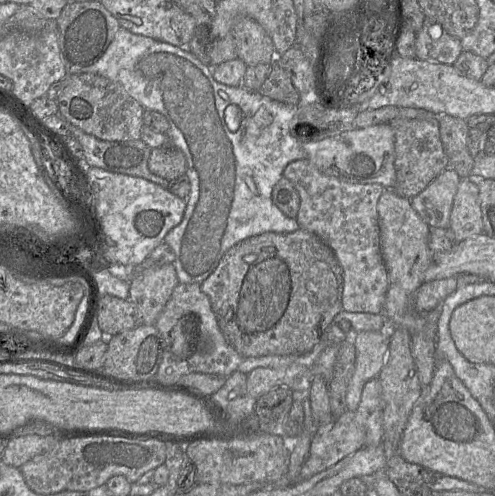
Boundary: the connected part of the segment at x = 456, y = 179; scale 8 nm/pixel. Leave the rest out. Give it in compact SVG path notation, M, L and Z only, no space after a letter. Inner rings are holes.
M450 167L410 199L412 207L430 227L448 229L453 200L461 178Z

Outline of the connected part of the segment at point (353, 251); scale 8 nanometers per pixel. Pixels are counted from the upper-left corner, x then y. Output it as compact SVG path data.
M307 158L290 162L283 171L300 196L296 217L300 228L319 237L335 254L343 270L343 310L383 313L388 272L380 248L377 202L386 189L380 184L353 184L320 172Z

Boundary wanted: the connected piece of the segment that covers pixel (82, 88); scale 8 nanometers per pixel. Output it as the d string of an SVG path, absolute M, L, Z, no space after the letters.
M80 73L67 76L67 85L56 99L58 114L71 126L104 141L140 139L144 108L123 86L103 76Z

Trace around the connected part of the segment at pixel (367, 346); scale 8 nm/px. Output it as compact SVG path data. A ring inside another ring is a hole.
M389 330L364 331L350 336L355 345L355 369L349 385L346 401L347 409L358 409L364 385L377 378L386 359L389 347Z

